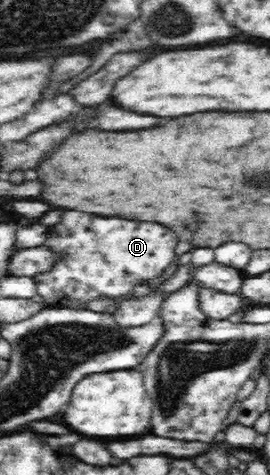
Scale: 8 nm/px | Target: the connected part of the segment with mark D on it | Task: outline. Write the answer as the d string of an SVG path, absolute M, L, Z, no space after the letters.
M67 210L61 214L59 224L49 230L51 238L45 239L45 248L54 254L54 263L49 270L34 276L37 295L49 308L70 308L71 310L87 310L91 302L103 298L119 298L131 294L136 286L149 280L161 282L167 277L175 258L175 247L179 239L172 230L157 222L133 222L125 218L101 218L93 214L83 214L77 210Z

